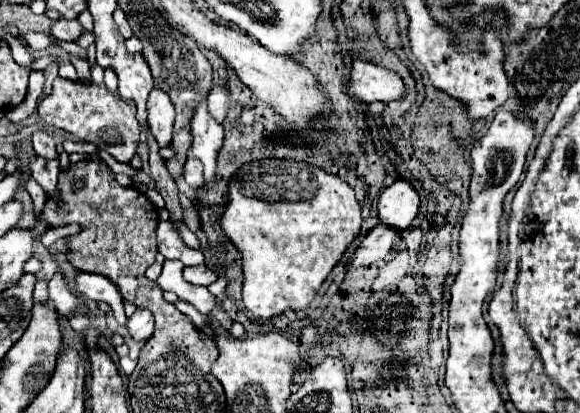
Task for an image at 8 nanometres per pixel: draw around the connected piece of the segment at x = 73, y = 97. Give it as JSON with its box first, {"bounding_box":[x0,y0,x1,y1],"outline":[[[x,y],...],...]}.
{"bounding_box":[37,77,141,163],"outline":[[[57,77],[53,81],[51,95],[41,99],[37,109],[39,109],[39,117],[47,125],[69,131],[81,141],[97,145],[99,149],[107,151],[121,163],[129,163],[137,151],[141,127],[135,119],[135,107],[133,103],[121,101],[117,93],[109,93],[105,85],[97,87],[93,83],[79,83],[79,81]]]}

